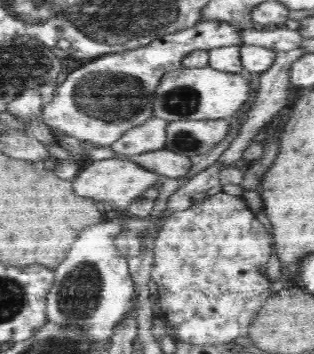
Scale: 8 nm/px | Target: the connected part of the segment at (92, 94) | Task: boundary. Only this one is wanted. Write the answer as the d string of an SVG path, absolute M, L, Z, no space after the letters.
M199 20L195 26L167 34L151 44L123 52L107 54L91 60L81 68L67 72L65 81L57 86L53 100L44 103L41 121L52 131L90 142L94 147L111 146L119 138L154 117L151 106L161 78L182 67L181 62L193 50L213 50L240 44L240 28L229 22Z

